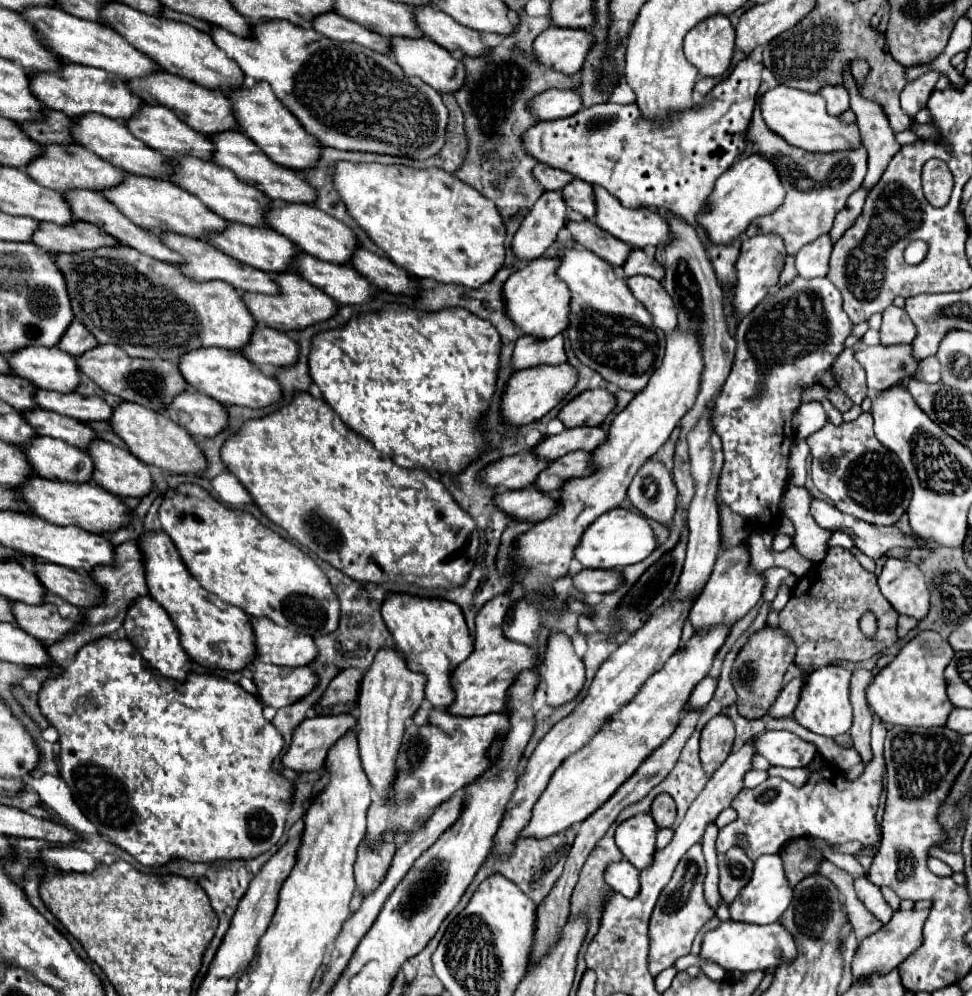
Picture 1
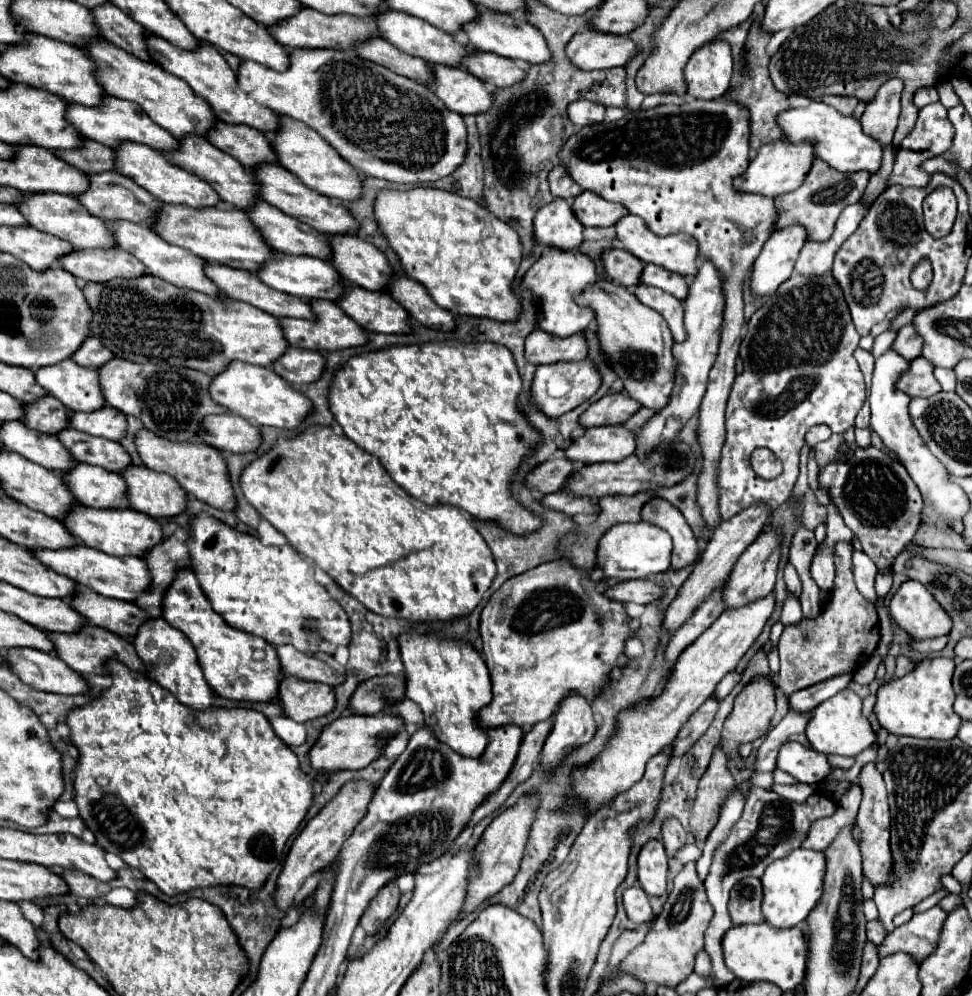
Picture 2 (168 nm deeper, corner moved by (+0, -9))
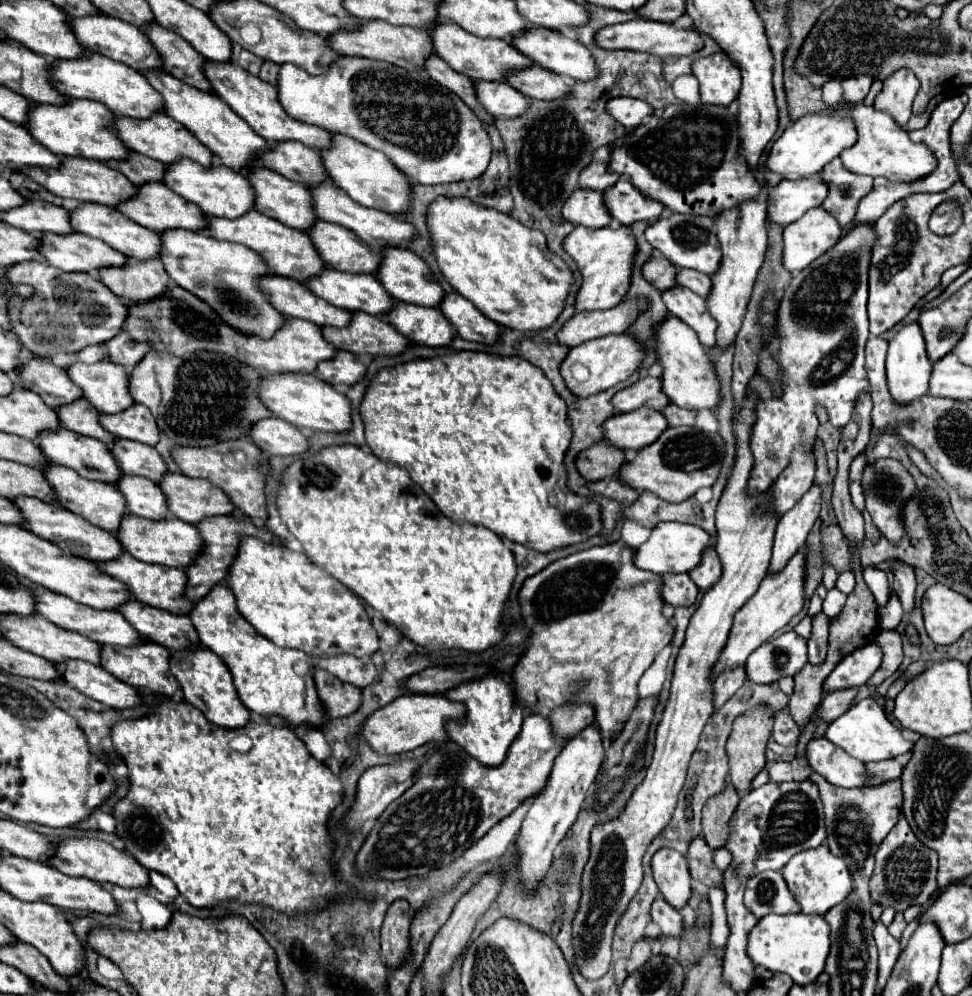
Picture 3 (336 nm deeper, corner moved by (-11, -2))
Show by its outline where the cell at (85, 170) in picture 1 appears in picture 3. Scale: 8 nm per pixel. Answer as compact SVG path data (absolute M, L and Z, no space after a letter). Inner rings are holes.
M149 182L149 184L139 186L139 196L135 196L135 200L127 200L119 204L119 212L123 212L137 224L149 230L155 230L155 232L165 232L173 228L185 228L185 230L205 230L207 228L207 214L201 212L201 208L197 208L195 204L191 204L189 200L185 200L183 196L175 194L171 188L159 182L157 184Z

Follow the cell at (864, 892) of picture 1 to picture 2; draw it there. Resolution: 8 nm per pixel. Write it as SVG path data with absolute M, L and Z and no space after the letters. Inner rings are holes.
M876 919L876 921L868 921L866 923L866 933L868 933L868 939L874 943L874 945L880 945L884 941L884 937L888 935L884 931L884 925Z

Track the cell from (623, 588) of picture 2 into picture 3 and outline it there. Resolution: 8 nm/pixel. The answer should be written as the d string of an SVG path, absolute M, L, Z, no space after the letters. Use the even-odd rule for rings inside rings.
M667 574L663 576L663 598L671 606L693 606L699 594L695 582L689 580L687 574Z

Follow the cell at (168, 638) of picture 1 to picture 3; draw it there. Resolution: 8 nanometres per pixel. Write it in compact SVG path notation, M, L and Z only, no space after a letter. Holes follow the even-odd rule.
M199 648L195 652L185 652L185 650L175 652L173 650L171 652L171 672L181 684L185 700L191 706L199 708L205 714L205 718L213 722L215 726L235 730L235 728L245 728L245 724L251 720L249 710L243 706L243 702L237 696L229 668L211 650L207 648Z

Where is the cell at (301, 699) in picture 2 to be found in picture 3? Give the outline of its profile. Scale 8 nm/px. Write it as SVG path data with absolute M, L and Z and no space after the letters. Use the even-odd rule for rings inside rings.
M315 670L315 686L329 718L349 716L361 704L361 688L353 684L343 684L329 672Z

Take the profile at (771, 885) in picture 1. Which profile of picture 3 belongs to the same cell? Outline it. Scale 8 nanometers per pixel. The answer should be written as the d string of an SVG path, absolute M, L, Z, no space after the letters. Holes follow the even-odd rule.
M821 844L819 848L811 848L811 850L803 850L803 852L795 854L781 872L787 880L789 890L795 896L795 900L801 904L801 912L805 912L805 914L825 914L839 902L843 902L855 888L845 860L839 860L837 856L833 856L831 850L827 848L827 844Z

